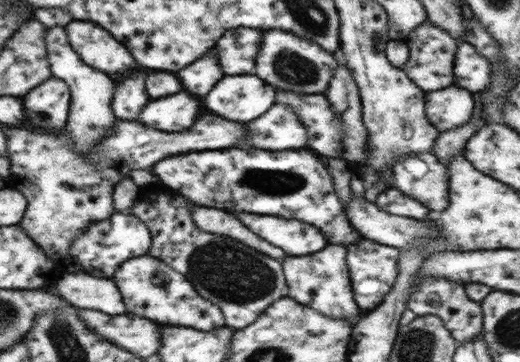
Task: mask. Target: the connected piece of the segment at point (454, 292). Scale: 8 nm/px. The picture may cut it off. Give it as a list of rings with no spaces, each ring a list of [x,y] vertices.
[[[425,278],[418,291],[412,297],[410,310],[416,316],[436,315],[442,319],[444,326],[456,339],[457,345],[467,340],[480,339],[482,333],[482,307],[478,302],[471,301],[466,294],[466,286],[447,278]]]

